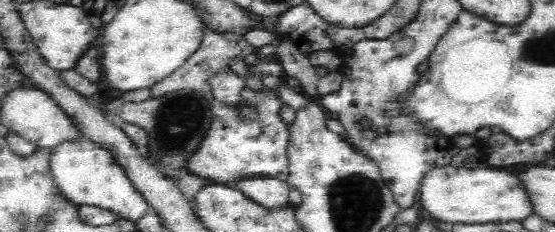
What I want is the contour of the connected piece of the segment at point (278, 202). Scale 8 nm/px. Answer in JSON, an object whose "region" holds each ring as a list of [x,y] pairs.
{"region":[[[253,177],[237,182],[234,187],[267,211],[288,206],[291,188],[287,182],[274,178]]]}

